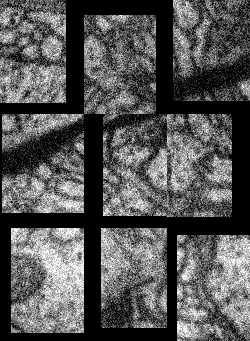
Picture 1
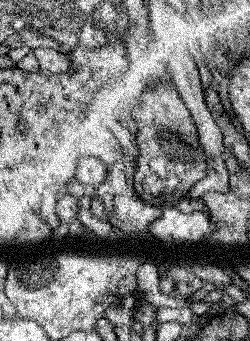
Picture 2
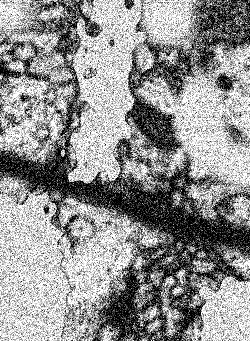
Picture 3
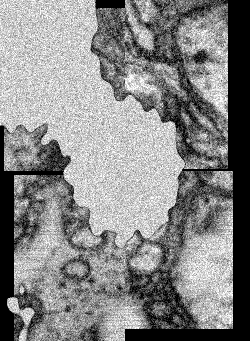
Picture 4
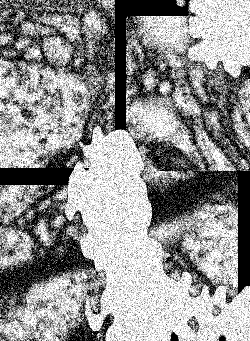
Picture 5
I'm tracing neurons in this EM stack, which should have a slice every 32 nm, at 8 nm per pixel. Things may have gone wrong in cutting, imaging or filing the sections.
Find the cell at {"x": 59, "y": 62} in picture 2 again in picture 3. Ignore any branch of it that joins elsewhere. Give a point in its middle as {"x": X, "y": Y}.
{"x": 39, "y": 67}

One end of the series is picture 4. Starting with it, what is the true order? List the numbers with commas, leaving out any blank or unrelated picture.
4, 3, 1, 5, 2

